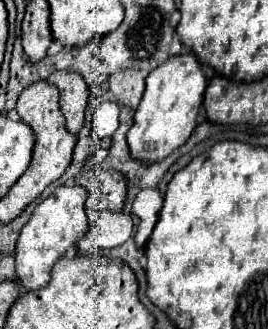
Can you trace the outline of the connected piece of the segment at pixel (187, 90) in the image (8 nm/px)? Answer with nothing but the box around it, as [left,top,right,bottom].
[128,52,206,160]

